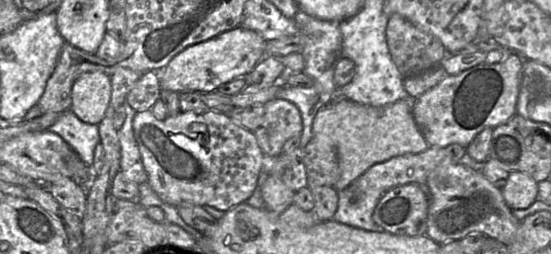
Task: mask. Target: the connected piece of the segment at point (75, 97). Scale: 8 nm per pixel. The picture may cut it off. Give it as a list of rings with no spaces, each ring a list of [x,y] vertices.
[[[84,73],[73,84],[70,110],[84,123],[98,125],[105,116],[111,92],[110,75]]]

